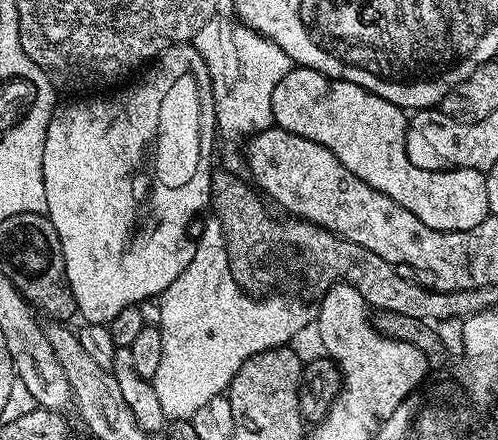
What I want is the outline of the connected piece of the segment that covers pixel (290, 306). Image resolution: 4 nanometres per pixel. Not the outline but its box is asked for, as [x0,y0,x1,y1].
[153,219,307,422]

